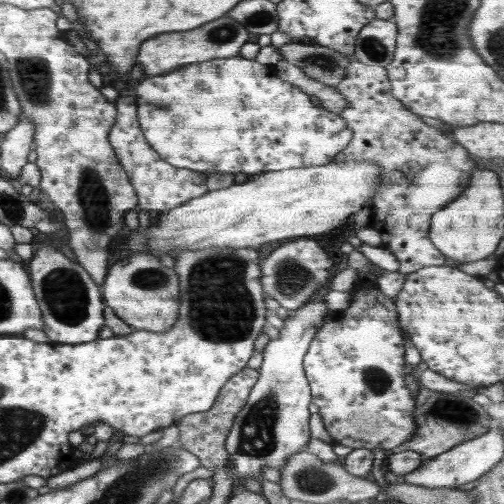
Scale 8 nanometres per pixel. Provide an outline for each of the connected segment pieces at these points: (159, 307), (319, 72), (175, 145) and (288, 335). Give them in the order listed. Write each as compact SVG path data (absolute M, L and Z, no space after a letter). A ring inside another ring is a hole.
M150 253L132 254L110 266L102 285L102 296L114 314L127 325L134 326L135 330L162 332L170 329L178 319L178 276L172 268L162 266Z
M292 42L276 49L281 58L304 70L313 79L333 87L346 76L346 68L354 60L353 56L308 42Z
M239 54L231 57L220 58L220 60L208 60L202 64L190 64L184 66L176 72L168 72L164 76L152 76L142 80L142 84L136 88L137 115L142 133L150 147L167 164L176 168L187 170L198 170L200 172L230 172L230 174L263 174L266 172L288 170L290 168L303 168L310 166L320 166L329 164L335 160L335 157L348 147L353 133L348 124L340 117L338 113L330 112L324 109L322 104L314 97L304 93L300 87L290 84L288 81L280 79L277 75L275 66L261 64L256 59L249 59Z
M323 289L314 292L312 298L294 312L294 316L284 320L279 337L270 340L263 350L264 358L258 369L258 380L252 386L245 406L234 419L225 444L234 460L234 473L238 478L236 482L240 484L238 489L244 488L246 478L260 480L262 468L270 466L280 471L286 460L302 451L311 438L308 421L312 397L303 358L318 328L325 322L324 315L328 310L325 293Z

